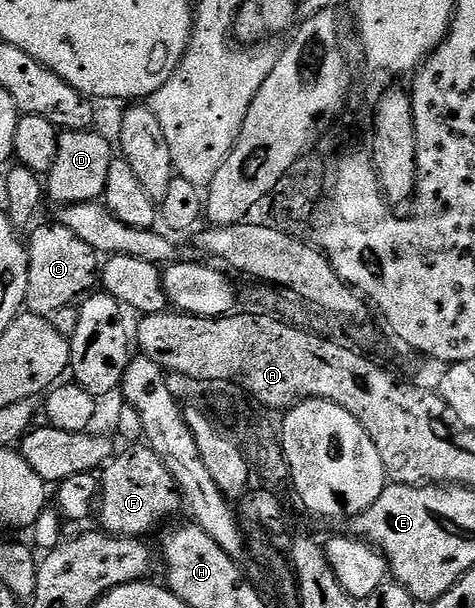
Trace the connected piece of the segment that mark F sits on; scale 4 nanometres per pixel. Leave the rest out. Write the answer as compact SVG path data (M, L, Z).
M141 447L130 448L130 453L118 452L99 473L100 528L113 537L144 538L144 533L175 516L177 505L179 509L179 490L168 467L152 449L137 448Z

